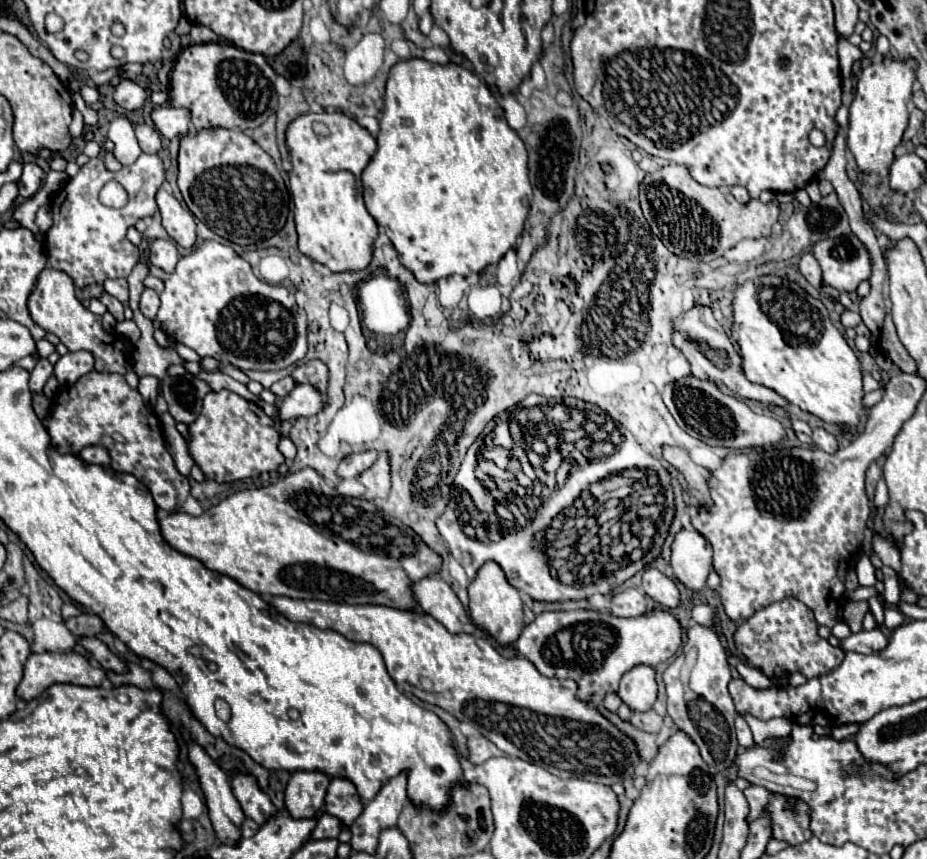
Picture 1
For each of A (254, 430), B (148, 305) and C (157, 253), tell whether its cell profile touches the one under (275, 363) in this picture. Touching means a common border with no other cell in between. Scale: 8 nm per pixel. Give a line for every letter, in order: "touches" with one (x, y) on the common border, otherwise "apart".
A: apart
B: touches (159, 307)
C: touches (161, 268)

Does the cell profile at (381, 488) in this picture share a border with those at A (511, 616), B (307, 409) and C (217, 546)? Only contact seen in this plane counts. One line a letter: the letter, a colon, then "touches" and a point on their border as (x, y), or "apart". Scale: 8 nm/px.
A: apart
B: apart
C: touches (368, 501)

